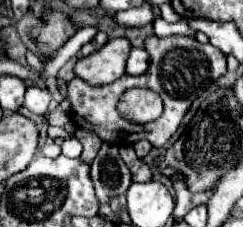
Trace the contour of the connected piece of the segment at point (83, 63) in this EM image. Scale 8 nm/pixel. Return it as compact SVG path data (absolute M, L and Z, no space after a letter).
M113 38L91 56L79 58L75 64L75 74L93 86L111 84L115 78L125 74L129 52L131 42L127 38Z

